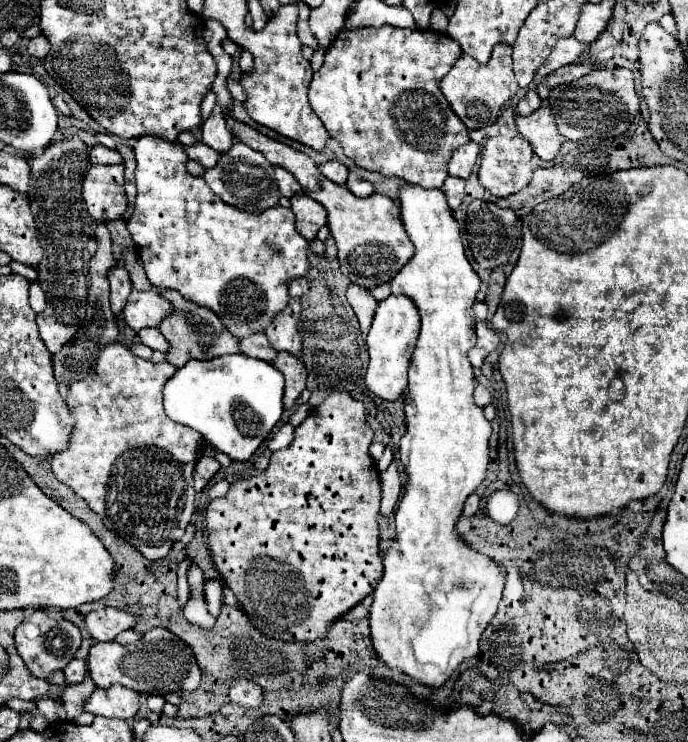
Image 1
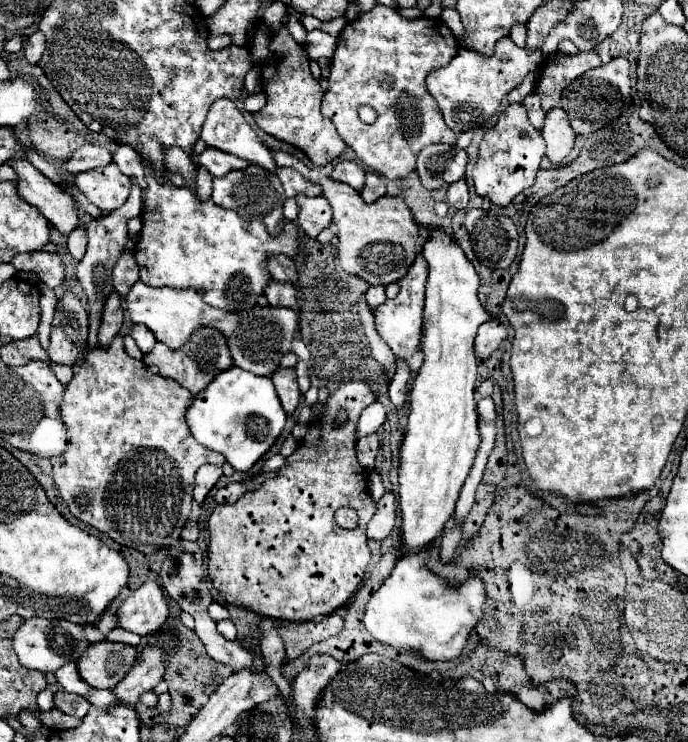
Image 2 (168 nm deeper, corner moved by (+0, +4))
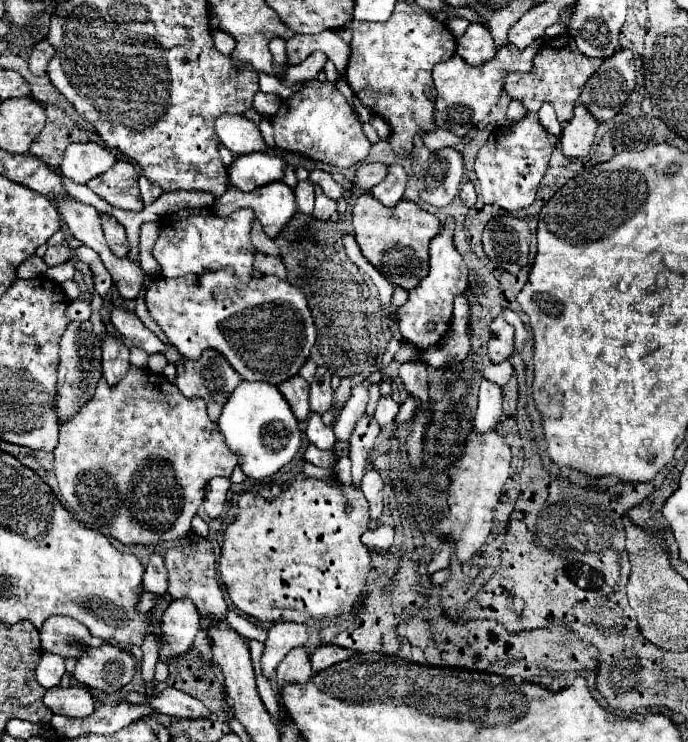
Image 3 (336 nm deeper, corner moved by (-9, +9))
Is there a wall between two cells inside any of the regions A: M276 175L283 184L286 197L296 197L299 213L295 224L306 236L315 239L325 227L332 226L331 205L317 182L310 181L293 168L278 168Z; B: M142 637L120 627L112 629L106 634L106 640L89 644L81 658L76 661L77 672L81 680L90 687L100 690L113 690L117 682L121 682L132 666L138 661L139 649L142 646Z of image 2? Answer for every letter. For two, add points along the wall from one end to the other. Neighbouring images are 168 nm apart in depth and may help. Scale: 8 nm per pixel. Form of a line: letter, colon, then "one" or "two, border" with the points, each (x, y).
A: two, border (322, 195), (309, 196), (299, 193), (295, 196)
B: two, border (106, 640), (126, 643), (137, 649)

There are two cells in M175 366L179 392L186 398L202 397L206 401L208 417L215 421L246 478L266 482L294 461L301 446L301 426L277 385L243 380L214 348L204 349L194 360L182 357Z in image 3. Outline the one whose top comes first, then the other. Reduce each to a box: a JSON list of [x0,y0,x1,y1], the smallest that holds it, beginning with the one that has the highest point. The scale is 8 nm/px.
[[176,348,243,421],[218,380,301,482]]

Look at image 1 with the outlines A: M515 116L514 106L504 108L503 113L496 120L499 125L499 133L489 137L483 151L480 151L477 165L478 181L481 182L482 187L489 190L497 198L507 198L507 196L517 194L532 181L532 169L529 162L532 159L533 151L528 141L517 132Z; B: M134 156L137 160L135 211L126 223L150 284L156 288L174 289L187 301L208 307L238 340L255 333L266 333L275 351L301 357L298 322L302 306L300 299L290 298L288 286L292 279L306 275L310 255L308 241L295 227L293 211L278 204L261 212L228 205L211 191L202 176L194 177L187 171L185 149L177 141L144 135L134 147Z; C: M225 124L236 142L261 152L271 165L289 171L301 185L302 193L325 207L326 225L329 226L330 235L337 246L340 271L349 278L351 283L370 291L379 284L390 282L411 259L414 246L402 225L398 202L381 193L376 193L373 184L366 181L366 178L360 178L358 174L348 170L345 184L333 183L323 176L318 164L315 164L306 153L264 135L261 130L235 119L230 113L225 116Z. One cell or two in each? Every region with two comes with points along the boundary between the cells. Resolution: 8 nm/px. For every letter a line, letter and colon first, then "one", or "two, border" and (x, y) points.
A: one
B: two, border (290, 298), (285, 307), (266, 327), (265, 332)
C: two, border (343, 184), (359, 197), (364, 197), (374, 192)

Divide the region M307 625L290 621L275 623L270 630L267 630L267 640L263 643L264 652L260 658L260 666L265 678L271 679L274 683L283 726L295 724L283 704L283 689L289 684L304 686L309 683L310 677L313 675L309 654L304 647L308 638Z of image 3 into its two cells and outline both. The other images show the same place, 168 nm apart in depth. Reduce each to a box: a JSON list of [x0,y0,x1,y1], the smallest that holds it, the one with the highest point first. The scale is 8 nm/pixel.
[[260,621,308,680],[273,647,312,726]]

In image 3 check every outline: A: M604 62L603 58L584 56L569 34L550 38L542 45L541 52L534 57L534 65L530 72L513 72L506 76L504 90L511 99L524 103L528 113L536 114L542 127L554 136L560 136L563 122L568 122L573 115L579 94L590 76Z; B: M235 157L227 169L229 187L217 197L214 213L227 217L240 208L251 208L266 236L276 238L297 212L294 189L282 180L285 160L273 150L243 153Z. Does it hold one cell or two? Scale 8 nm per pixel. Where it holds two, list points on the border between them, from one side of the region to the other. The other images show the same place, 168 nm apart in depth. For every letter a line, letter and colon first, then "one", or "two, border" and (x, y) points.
A: two, border (537, 113), (537, 109), (547, 101), (553, 107), (556, 118), (562, 123)
B: two, border (281, 180), (269, 181), (251, 190), (243, 190), (234, 185), (229, 185)

